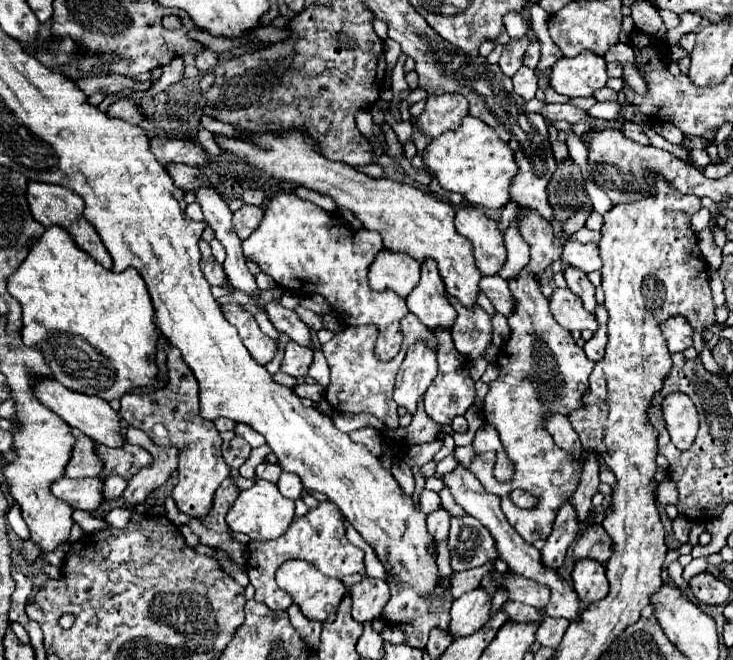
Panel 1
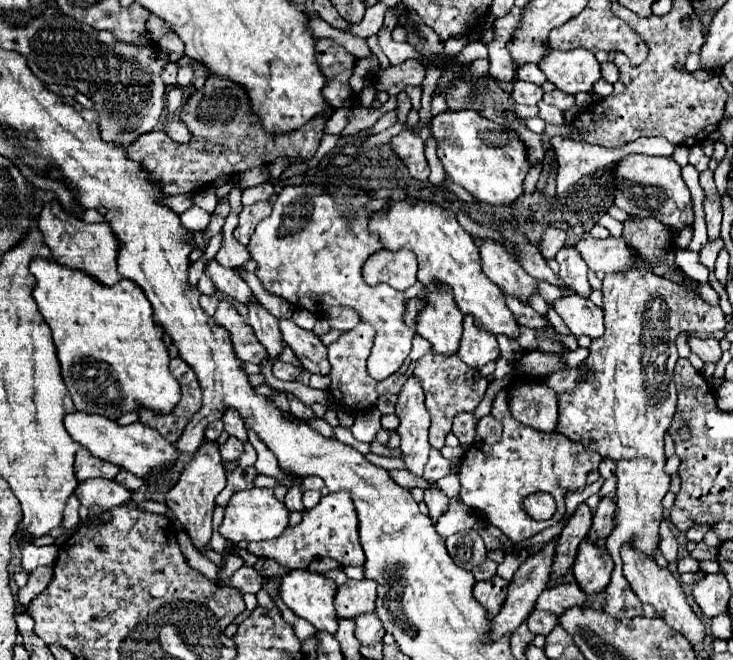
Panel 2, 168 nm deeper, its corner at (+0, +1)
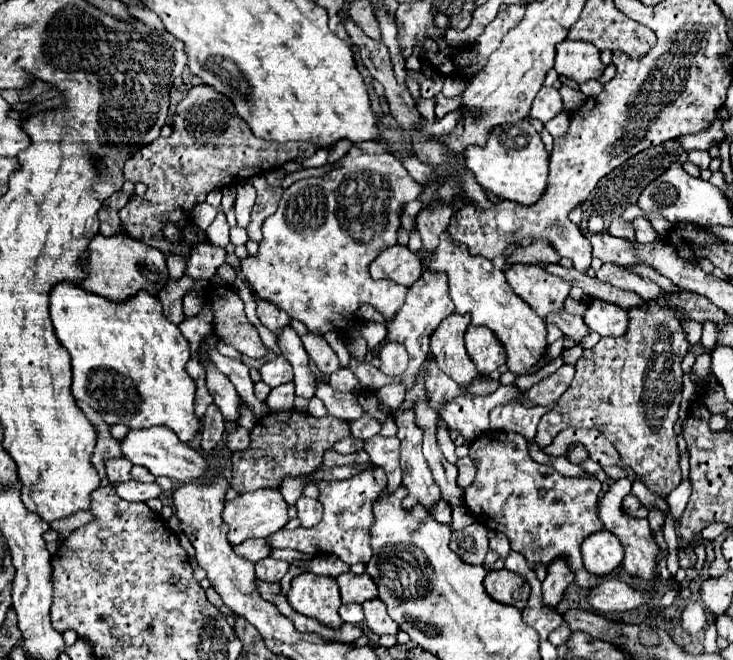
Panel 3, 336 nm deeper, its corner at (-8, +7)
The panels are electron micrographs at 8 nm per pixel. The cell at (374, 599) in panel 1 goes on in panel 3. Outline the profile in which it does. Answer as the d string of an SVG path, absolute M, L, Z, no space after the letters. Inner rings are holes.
M344 572L340 576L336 576L336 582L340 586L340 596L344 604L350 602L366 602L376 598L376 584L372 582L372 578L368 574L354 574L354 572Z

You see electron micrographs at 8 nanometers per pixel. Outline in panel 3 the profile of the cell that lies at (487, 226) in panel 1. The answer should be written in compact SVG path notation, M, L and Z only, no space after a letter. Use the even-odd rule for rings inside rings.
M508 266L504 270L510 288L540 316L556 314L562 310L564 300L572 288L570 282L544 272L540 266Z

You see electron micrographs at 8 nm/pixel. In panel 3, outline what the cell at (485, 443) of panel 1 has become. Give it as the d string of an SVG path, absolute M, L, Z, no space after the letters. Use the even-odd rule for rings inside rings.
M518 400L506 402L502 406L492 408L492 412L490 412L490 430L494 430L494 432L518 432L526 440L534 442L536 426L538 426L540 418L552 410L556 404L554 402L546 407L524 408L522 404L518 404Z

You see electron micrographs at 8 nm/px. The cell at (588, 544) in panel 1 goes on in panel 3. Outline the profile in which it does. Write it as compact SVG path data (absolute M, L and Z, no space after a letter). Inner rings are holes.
M628 494L624 498L624 510L630 514L630 516L636 516L636 518L646 518L648 516L648 508L634 496L634 494Z

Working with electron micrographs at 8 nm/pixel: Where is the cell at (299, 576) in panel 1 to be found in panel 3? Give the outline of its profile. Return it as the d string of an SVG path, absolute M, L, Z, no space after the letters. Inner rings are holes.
M312 572L296 576L286 598L298 614L314 618L334 630L342 626L342 620L338 616L338 608L342 604L338 584L330 576L316 576Z

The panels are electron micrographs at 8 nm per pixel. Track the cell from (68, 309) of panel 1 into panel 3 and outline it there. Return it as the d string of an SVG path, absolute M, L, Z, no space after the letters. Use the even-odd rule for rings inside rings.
M62 282L62 284L56 284L56 288L50 292L50 316L52 316L52 326L54 326L54 332L56 332L58 342L68 350L68 354L72 358L72 374L74 374L72 376L72 396L76 400L82 400L88 406L92 406L98 414L102 414L104 422L110 424L110 426L112 424L124 424L124 426L134 428L134 430L138 430L138 428L150 428L150 426L166 426L166 428L170 428L170 430L176 432L176 436L180 438L180 442L194 440L194 436L200 430L200 420L194 414L194 392L196 392L196 386L194 386L192 378L186 372L186 362L192 358L190 344L182 336L180 328L176 324L172 324L168 318L164 318L162 304L158 302L156 296L148 296L148 292L138 292L132 300L126 300L124 304L112 304L110 300L104 300L102 296L90 294L90 292L86 292L80 286Z

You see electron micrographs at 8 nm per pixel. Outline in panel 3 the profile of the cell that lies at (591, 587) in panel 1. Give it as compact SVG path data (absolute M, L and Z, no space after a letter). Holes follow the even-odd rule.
M608 530L594 532L582 542L582 558L588 572L608 576L622 564L622 544Z

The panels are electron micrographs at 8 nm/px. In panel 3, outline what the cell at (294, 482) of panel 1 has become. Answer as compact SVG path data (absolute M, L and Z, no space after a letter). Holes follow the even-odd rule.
M302 496L296 502L296 510L298 510L298 520L302 528L312 528L322 520L322 508L318 500Z

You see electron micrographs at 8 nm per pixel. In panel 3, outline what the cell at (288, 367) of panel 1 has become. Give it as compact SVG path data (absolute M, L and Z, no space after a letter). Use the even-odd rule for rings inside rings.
M278 356L274 360L268 360L260 368L260 374L262 374L264 384L268 384L270 388L276 388L276 386L292 380L292 366L288 364L288 360L284 356Z

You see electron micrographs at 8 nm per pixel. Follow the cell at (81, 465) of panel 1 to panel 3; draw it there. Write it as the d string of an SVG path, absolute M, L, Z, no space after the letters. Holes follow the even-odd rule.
M124 458L108 460L108 462L106 462L106 474L108 474L110 484L128 482L128 480L130 480L130 468L132 468L132 464L130 464L128 460L124 460Z

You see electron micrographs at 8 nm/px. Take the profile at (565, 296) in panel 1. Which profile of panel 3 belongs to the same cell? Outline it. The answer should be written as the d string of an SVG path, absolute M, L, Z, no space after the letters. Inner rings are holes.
M594 300L590 302L584 322L592 332L598 332L600 336L624 336L628 330L628 312L622 308L616 308L616 304Z

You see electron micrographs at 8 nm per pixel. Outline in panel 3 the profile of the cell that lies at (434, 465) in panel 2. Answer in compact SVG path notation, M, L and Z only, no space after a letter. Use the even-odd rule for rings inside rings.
M460 458L456 462L458 466L458 478L456 478L456 484L460 490L466 490L472 482L474 482L474 476L476 476L476 464L472 462L472 458Z

